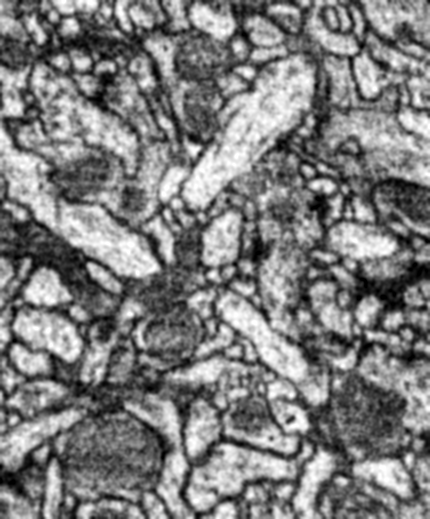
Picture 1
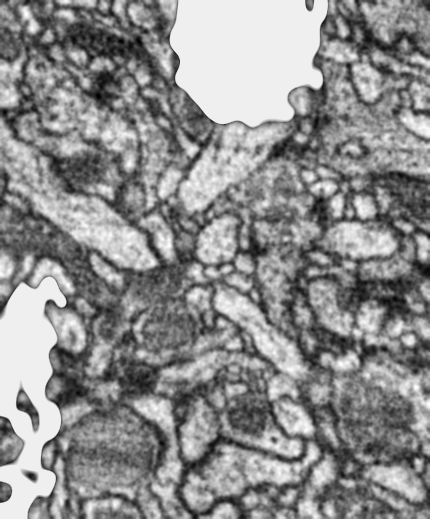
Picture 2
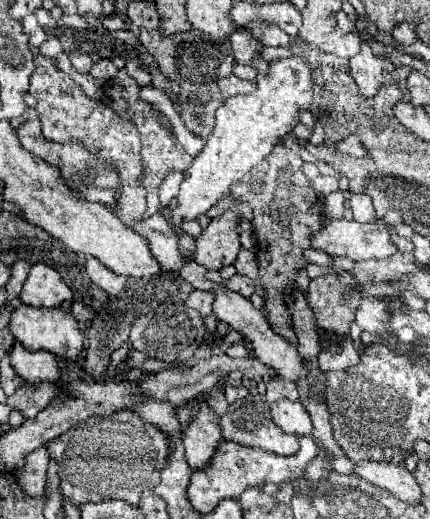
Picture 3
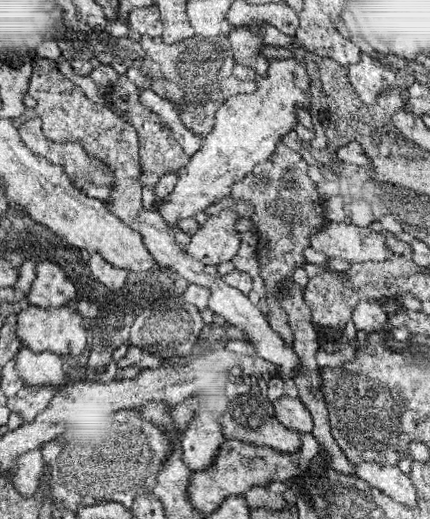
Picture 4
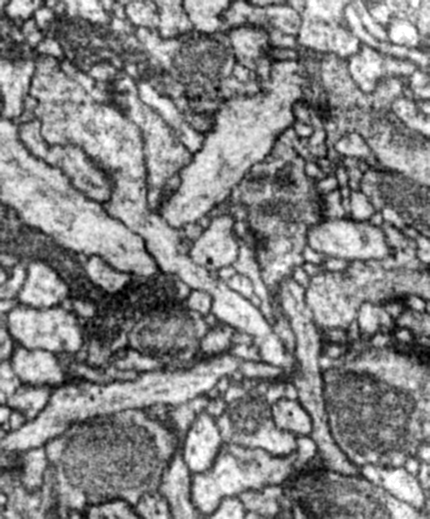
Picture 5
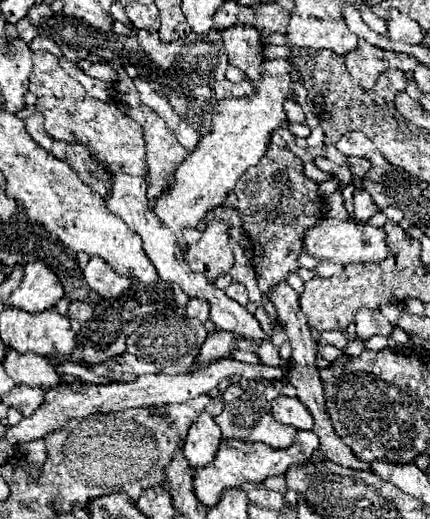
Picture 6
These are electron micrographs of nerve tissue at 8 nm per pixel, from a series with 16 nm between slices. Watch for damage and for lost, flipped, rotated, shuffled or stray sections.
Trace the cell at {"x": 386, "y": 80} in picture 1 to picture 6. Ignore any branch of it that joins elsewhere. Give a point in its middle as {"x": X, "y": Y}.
{"x": 368, "y": 62}

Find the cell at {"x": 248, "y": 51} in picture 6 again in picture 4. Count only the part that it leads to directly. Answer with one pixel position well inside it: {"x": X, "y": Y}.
{"x": 246, "y": 44}

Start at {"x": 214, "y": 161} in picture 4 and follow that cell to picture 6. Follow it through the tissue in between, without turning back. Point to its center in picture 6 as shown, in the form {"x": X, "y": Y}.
{"x": 240, "y": 129}

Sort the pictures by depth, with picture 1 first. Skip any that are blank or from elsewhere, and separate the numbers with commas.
1, 2, 3, 4, 5, 6

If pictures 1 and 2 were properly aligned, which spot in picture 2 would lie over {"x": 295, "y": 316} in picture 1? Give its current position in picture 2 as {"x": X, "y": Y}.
{"x": 294, "y": 312}

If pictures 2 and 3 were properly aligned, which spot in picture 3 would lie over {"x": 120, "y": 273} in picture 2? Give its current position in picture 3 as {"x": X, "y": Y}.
{"x": 118, "y": 279}

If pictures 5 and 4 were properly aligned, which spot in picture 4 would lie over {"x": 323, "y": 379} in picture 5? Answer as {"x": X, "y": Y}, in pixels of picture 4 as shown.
{"x": 321, "y": 376}

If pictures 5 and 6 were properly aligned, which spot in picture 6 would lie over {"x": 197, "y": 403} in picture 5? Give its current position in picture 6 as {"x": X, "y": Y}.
{"x": 198, "y": 402}

